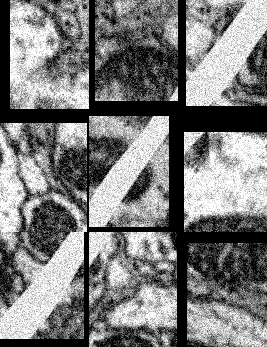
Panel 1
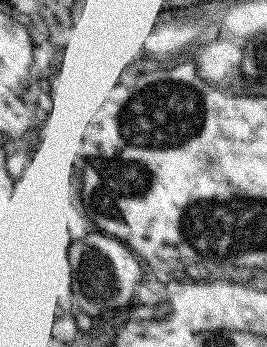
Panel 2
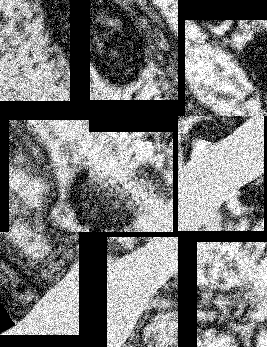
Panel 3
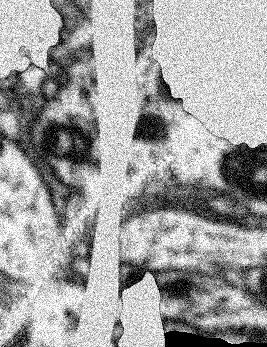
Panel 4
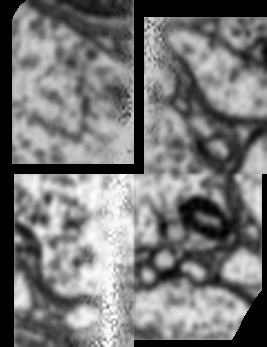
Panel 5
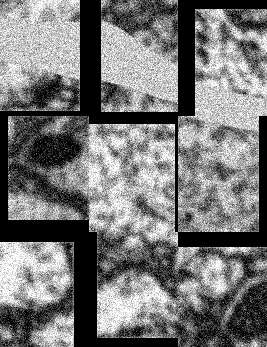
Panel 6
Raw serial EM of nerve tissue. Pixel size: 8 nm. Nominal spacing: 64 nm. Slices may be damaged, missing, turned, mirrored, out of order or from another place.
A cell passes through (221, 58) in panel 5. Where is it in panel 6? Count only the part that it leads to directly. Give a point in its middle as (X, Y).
(129, 301)

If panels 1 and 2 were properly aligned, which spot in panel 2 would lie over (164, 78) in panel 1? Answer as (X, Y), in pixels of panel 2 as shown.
(189, 106)

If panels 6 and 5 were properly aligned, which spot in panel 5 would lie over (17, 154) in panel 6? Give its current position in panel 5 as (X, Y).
(241, 245)

